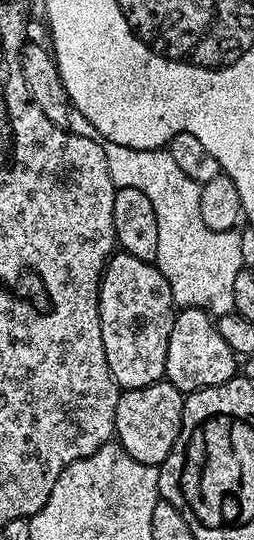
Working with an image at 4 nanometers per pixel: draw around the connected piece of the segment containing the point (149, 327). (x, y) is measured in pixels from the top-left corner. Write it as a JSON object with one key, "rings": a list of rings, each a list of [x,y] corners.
{"rings":[[[123,253],[113,254],[104,266],[104,275],[100,279],[100,324],[102,325],[102,349],[106,349],[106,365],[110,365],[110,373],[114,381],[124,391],[130,389],[142,389],[146,385],[154,385],[164,379],[166,369],[166,345],[170,345],[170,329],[174,318],[174,302],[172,300],[170,285],[167,284],[166,277],[159,271],[156,263],[147,263],[133,255]]]}

